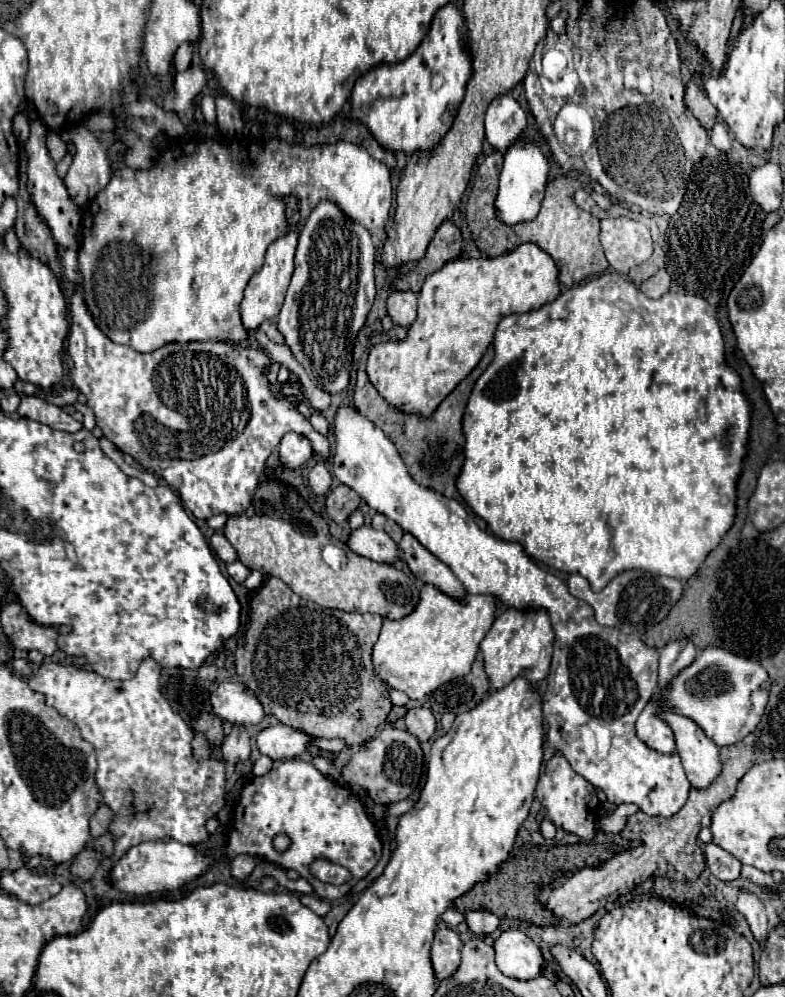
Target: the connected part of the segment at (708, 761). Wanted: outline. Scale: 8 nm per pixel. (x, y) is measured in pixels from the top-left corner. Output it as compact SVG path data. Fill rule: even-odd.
M663 711L657 713L675 733L677 753L685 767L687 779L693 787L705 789L721 773L719 747L703 733L703 729L689 717Z

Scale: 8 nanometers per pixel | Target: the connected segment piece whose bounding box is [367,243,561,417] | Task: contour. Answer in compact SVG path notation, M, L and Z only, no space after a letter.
M523 243L519 247L515 247L513 251L505 253L505 255L499 255L499 257L491 257L491 259L483 259L483 257L461 257L461 259L451 259L449 263L445 263L445 267L441 267L441 271L435 271L433 275L429 275L423 283L423 289L419 293L419 311L417 311L417 319L415 323L409 327L407 331L407 339L405 341L387 341L387 343L381 343L377 345L375 349L371 349L369 353L369 361L367 361L367 375L371 379L371 383L377 387L377 391L395 407L399 407L401 411L405 413L421 413L425 417L429 417L437 405L477 367L477 363L481 361L483 353L487 351L487 347L491 345L493 341L493 333L495 333L495 327L497 323L505 317L505 315L511 315L511 313L525 313L525 311L533 311L533 309L539 309L541 305L553 301L557 295L559 295L561 287L559 287L559 271L557 271L557 265L553 263L551 255L541 251L535 243Z

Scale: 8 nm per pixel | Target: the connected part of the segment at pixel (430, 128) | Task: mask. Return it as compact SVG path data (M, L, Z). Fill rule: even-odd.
M453 5L441 7L433 15L429 31L413 55L409 55L405 61L395 63L395 65L389 65L389 63L377 65L367 75L357 79L357 83L353 85L351 97L349 97L351 115L357 121L361 121L365 127L369 127L369 131L375 135L375 139L385 149L389 149L393 153L415 153L419 149L433 149L445 137L449 127L453 125L455 113L457 113L463 93L465 93L465 85L471 77L471 59L469 59L469 53L465 47L465 35L467 35L467 25L463 21L461 11ZM435 73L443 75L443 79L445 79L439 91L431 89L431 77Z

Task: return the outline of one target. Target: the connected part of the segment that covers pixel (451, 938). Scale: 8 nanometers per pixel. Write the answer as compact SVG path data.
M441 925L435 931L435 941L431 945L431 963L437 981L443 981L457 971L461 963L461 947L463 943L453 929Z

